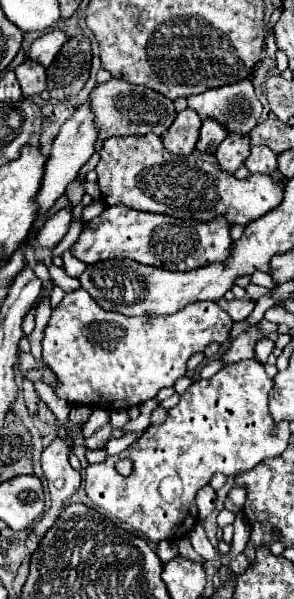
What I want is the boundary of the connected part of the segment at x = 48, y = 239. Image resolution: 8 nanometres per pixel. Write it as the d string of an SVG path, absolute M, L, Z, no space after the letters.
M67 206L49 220L45 220L45 224L35 234L35 242L43 248L55 248L61 242L61 238L67 234L69 222L71 222L71 208Z

